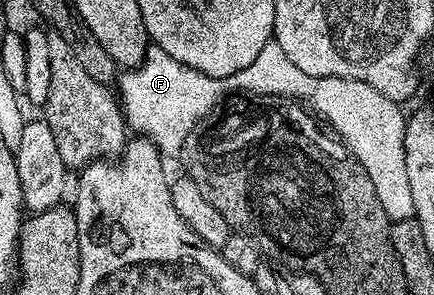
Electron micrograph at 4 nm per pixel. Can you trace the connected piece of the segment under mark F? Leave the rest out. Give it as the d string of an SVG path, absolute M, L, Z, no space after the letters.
M274 40L269 44L265 44L265 48L261 48L261 53L258 54L257 60L253 60L253 64L249 64L249 68L245 68L228 78L205 76L201 72L197 72L193 68L173 60L173 56L165 53L160 46L151 44L148 45L147 54L143 57L143 62L139 66L128 69L118 75L118 86L117 97L121 103L123 116L128 127L135 128L135 126L140 126L143 129L140 131L150 138L151 143L158 148L159 153L167 160L171 160L171 158L178 159L183 153L185 136L189 136L191 129L216 104L222 103L224 99L234 95L236 92L273 94L282 96L287 100L304 100L303 98L308 98L312 106L310 106L310 109L324 123L327 121L332 126L330 129L342 139L352 156L369 172L369 180L373 180L373 188L377 188L377 200L381 200L381 208L385 208L388 218L392 222L396 222L397 220L415 217L413 192L409 188L409 168L405 164L407 153L403 147L408 115L399 111L402 110L400 103L389 100L380 90L365 84L361 80L309 76L309 72L301 72L301 68L297 68L297 64L293 64L293 60L289 60L289 56L285 56L284 50L281 49L281 44L277 44Z

